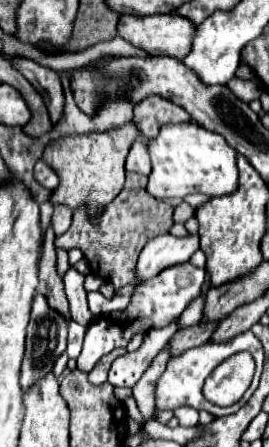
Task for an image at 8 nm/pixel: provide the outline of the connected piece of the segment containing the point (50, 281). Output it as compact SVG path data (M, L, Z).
M52 225L46 229L44 235L44 247L42 247L42 257L40 257L40 285L38 293L48 297L50 307L56 311L68 315L68 297L64 293L64 281L56 269L56 247L54 247L54 229Z

